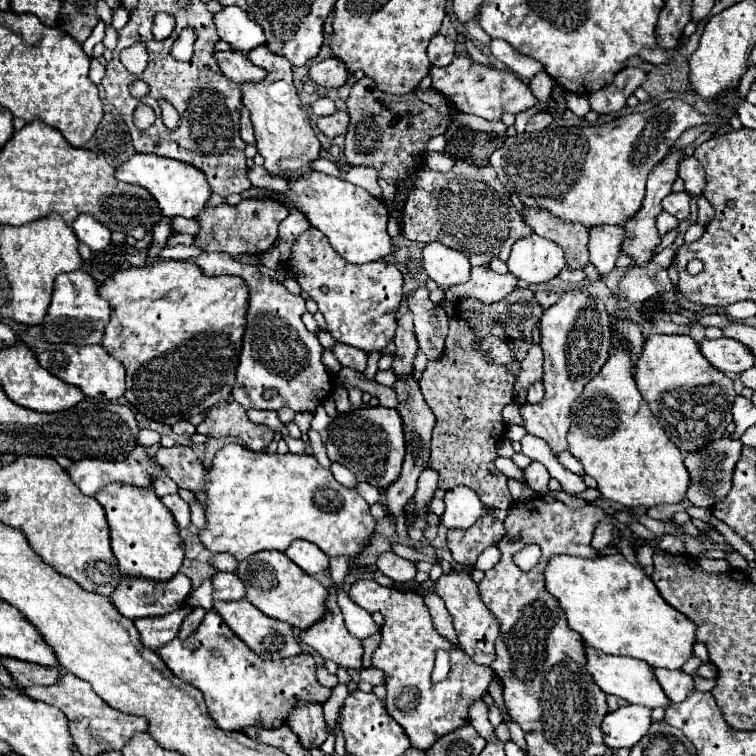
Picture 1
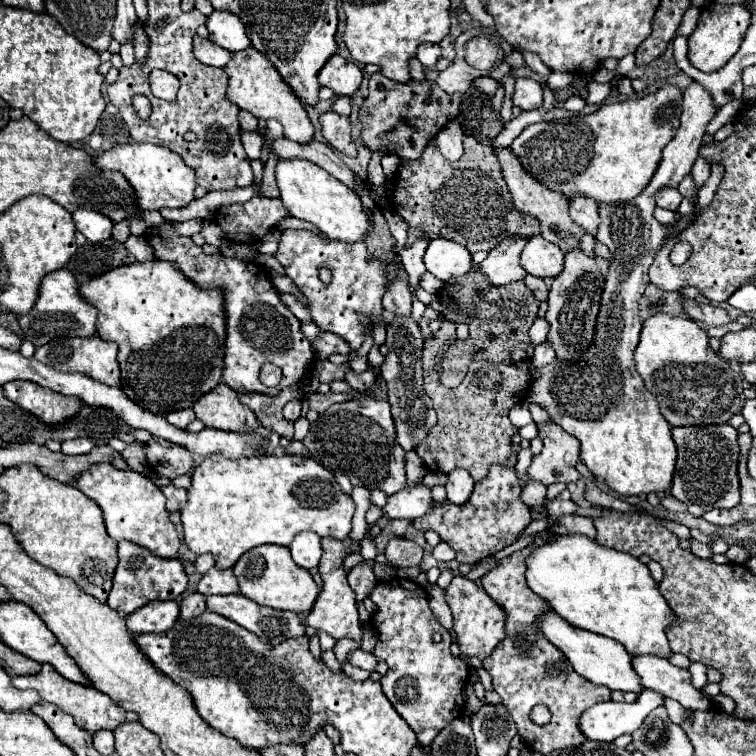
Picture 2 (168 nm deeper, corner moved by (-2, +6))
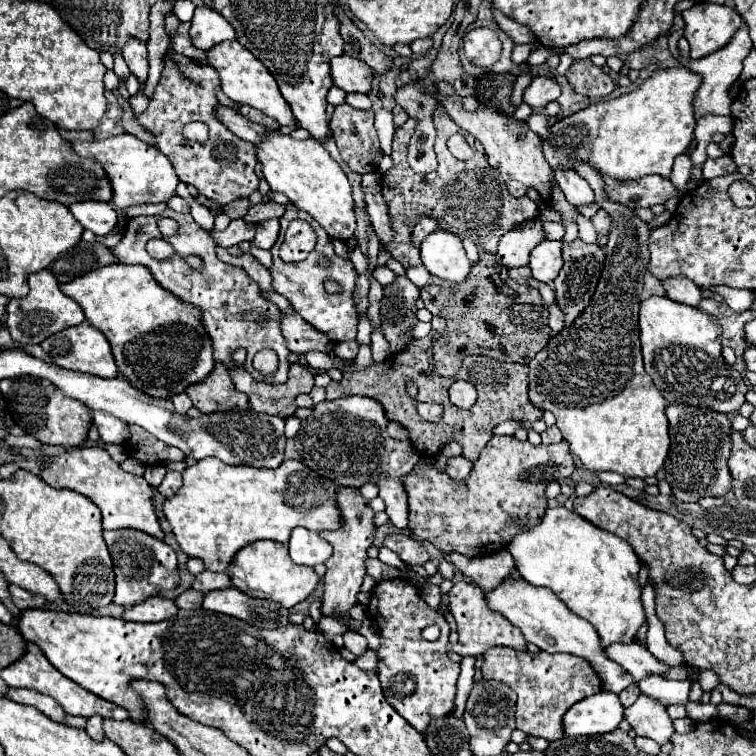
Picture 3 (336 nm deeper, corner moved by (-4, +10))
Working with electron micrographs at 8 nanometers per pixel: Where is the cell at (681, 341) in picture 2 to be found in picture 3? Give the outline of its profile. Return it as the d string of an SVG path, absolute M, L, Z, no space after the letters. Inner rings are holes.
M650 296L640 302L640 342L646 372L668 402L706 406L716 412L738 410L746 402L746 384L722 358L720 324L700 308L674 302L666 296Z

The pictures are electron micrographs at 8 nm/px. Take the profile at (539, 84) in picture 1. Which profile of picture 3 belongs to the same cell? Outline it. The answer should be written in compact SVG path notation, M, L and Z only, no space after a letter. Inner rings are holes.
M492 8L492 14L494 14L494 20L498 22L498 26L500 26L516 44L522 44L522 42L536 42L534 34L532 34L530 28L526 28L524 24L518 24L518 22L506 18L500 10L496 12L494 8Z

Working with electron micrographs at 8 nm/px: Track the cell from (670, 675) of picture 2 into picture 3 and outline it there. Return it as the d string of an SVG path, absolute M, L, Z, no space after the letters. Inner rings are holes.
M612 644L608 648L604 648L606 656L620 664L628 674L634 676L636 682L640 682L642 678L646 678L650 672L654 674L664 674L670 666L658 662L644 646L640 644Z

